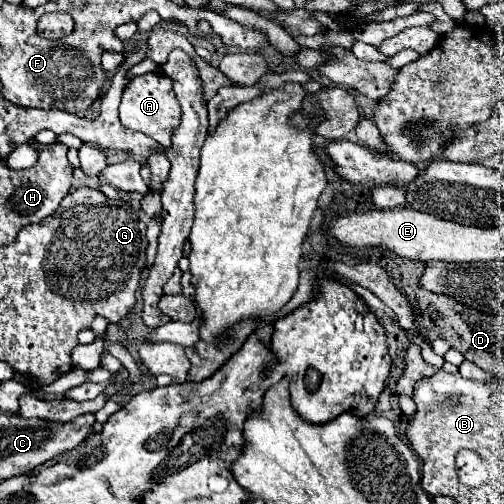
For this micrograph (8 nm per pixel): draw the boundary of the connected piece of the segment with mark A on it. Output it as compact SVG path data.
M149 72L149 74L133 78L131 84L123 92L123 100L119 108L121 108L121 124L125 128L133 132L143 132L155 138L161 146L169 148L173 132L177 124L181 122L181 110L179 110L179 104L173 92L173 82L169 80L169 76Z

